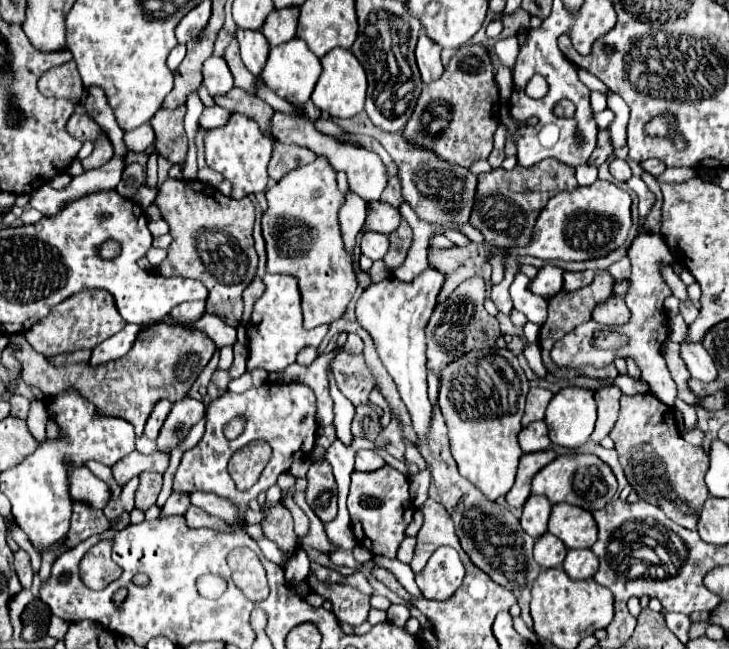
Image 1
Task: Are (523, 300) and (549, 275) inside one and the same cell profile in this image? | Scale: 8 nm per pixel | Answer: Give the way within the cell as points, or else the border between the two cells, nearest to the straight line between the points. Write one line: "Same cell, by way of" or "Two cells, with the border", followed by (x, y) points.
Two cells, with the border (529, 280), (529, 290), (532, 293), (535, 293), (536, 295), (539, 295), (540, 297), (543, 297), (544, 299), (550, 301)

